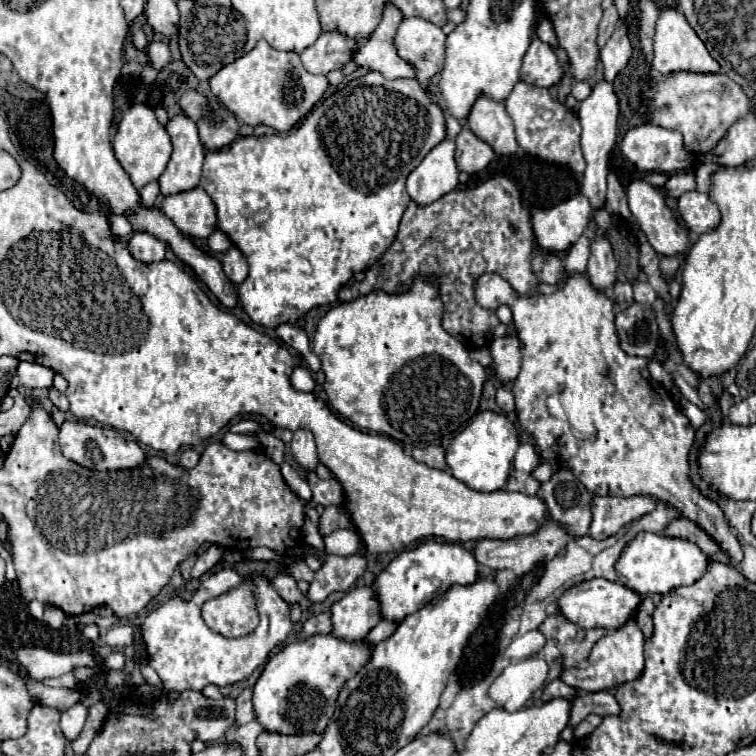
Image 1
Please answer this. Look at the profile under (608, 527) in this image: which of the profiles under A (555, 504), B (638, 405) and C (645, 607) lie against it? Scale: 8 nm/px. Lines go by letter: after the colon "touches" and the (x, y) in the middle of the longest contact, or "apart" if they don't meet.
A: touches (592, 514)
B: touches (630, 495)
C: apart

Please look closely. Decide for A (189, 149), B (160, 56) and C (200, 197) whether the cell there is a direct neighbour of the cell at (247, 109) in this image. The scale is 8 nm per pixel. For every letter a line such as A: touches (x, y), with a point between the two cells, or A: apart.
A: apart
B: apart
C: apart

